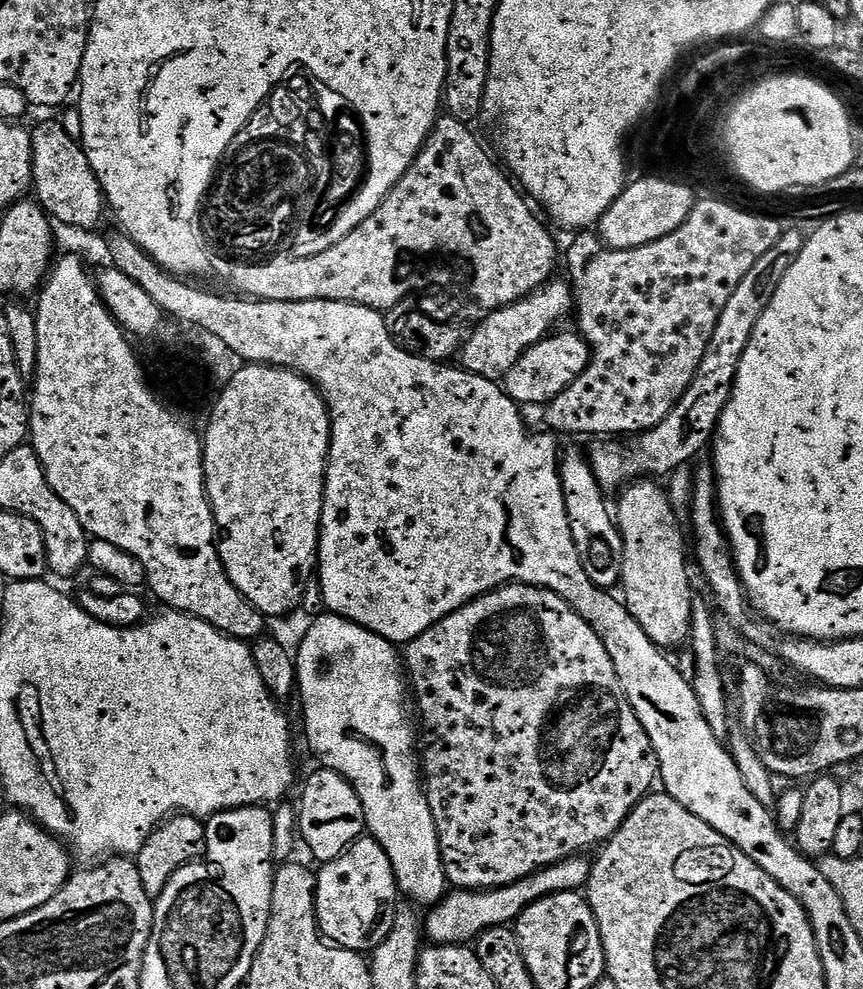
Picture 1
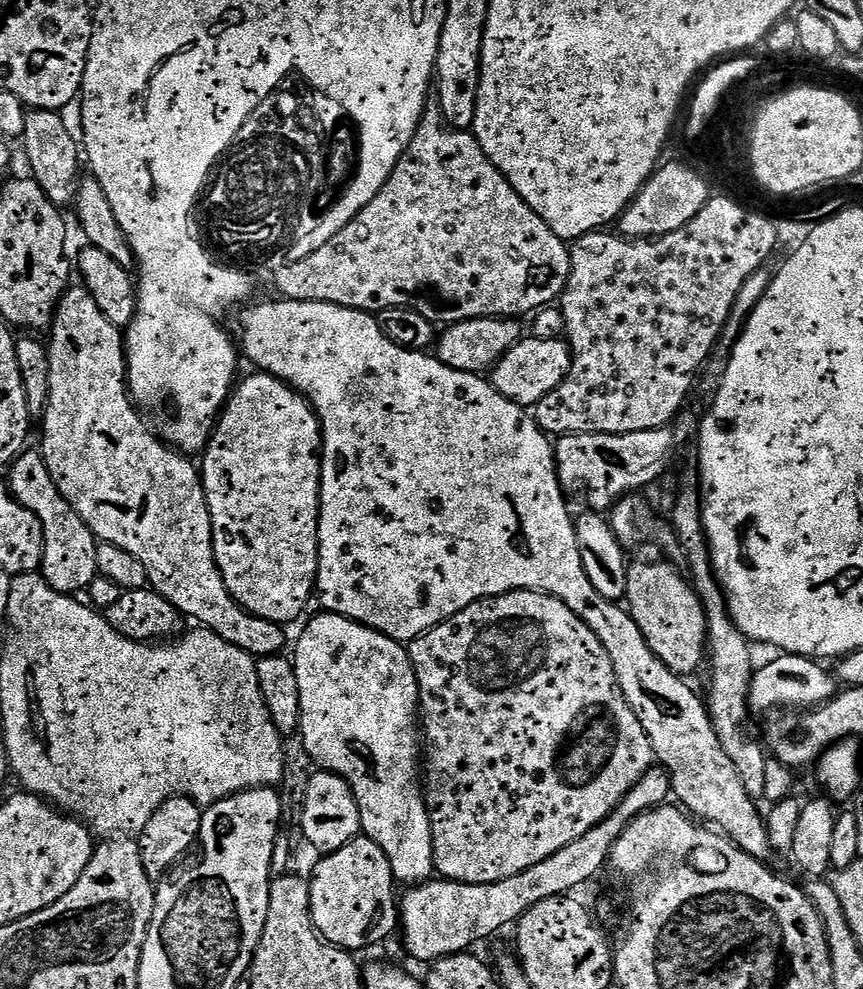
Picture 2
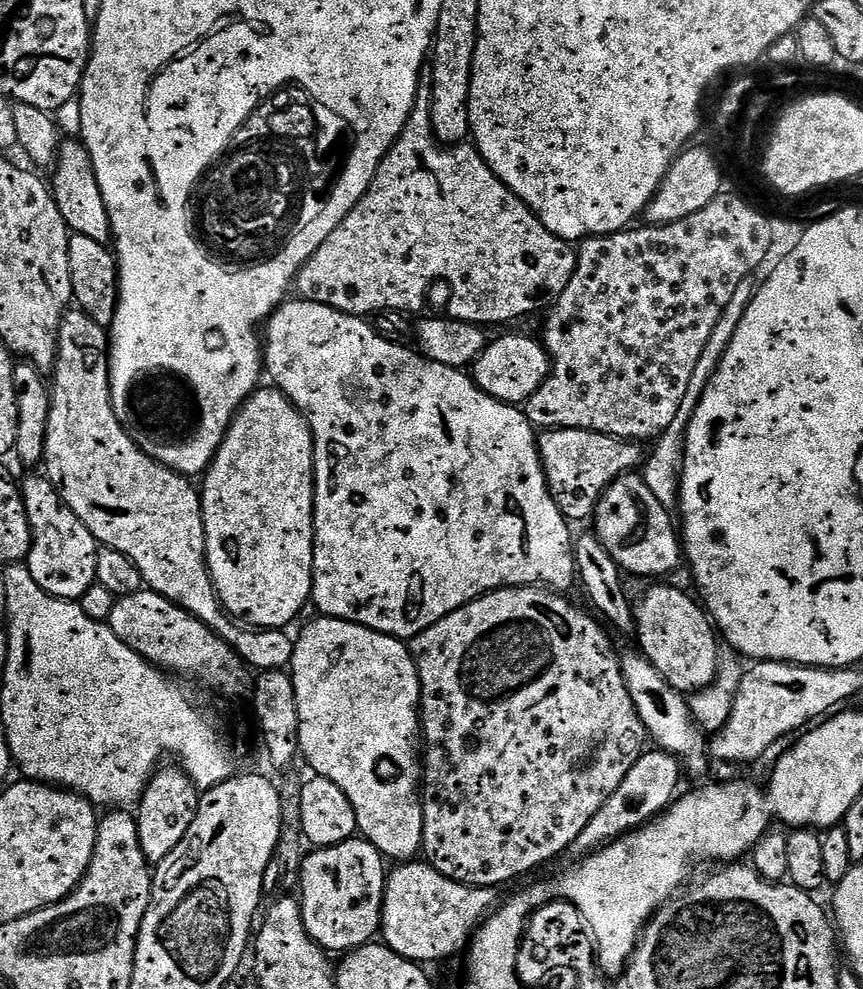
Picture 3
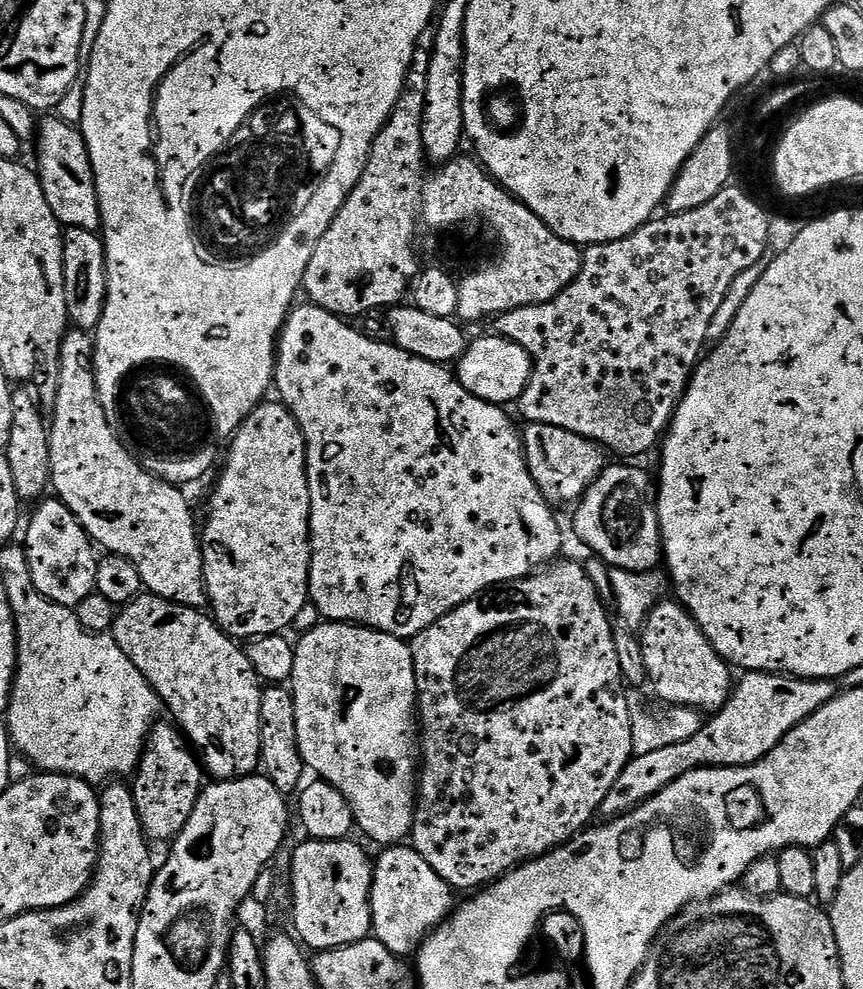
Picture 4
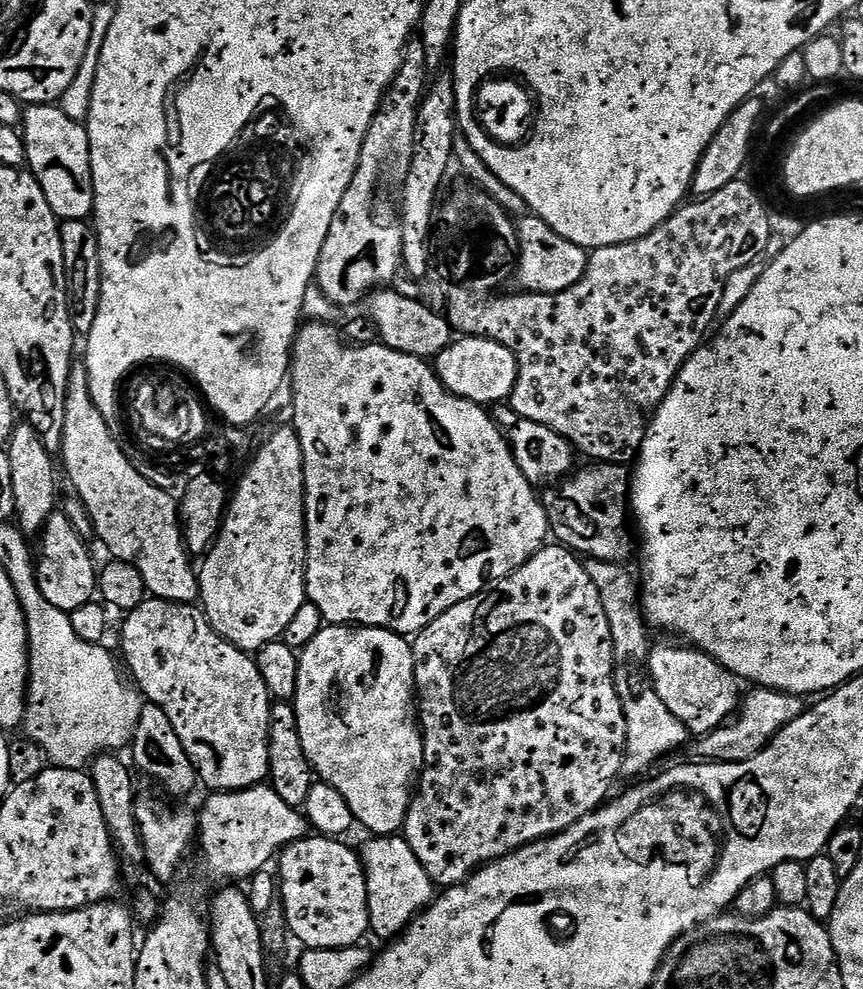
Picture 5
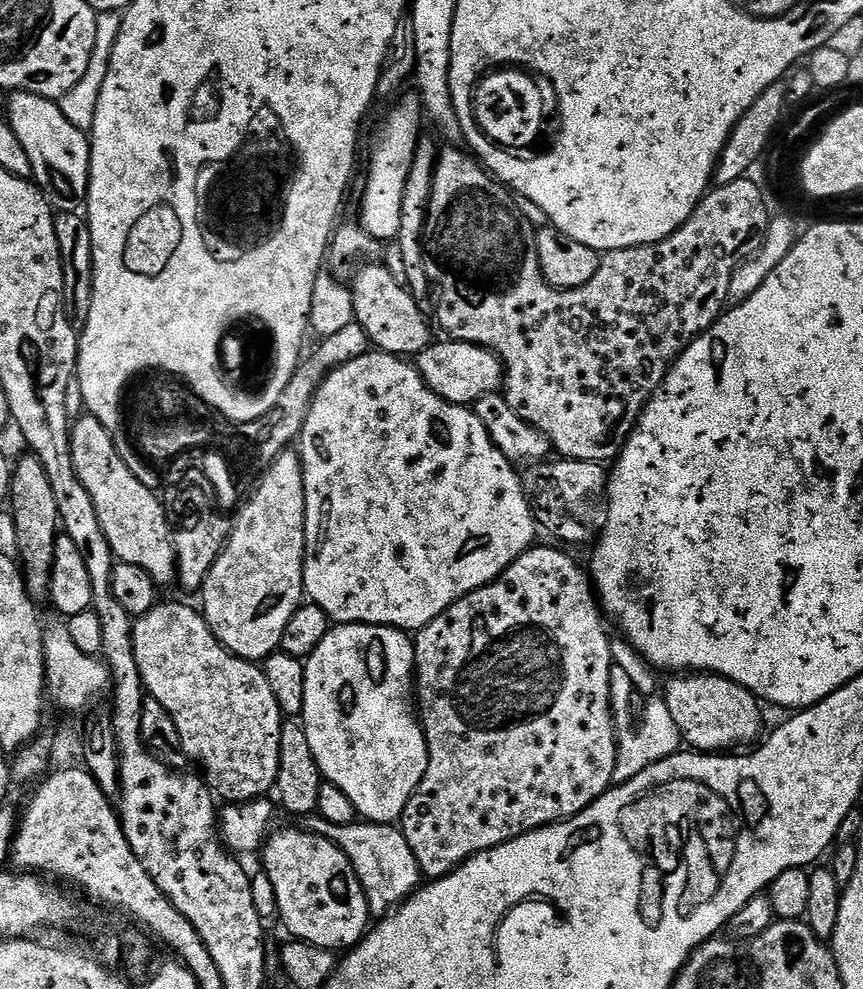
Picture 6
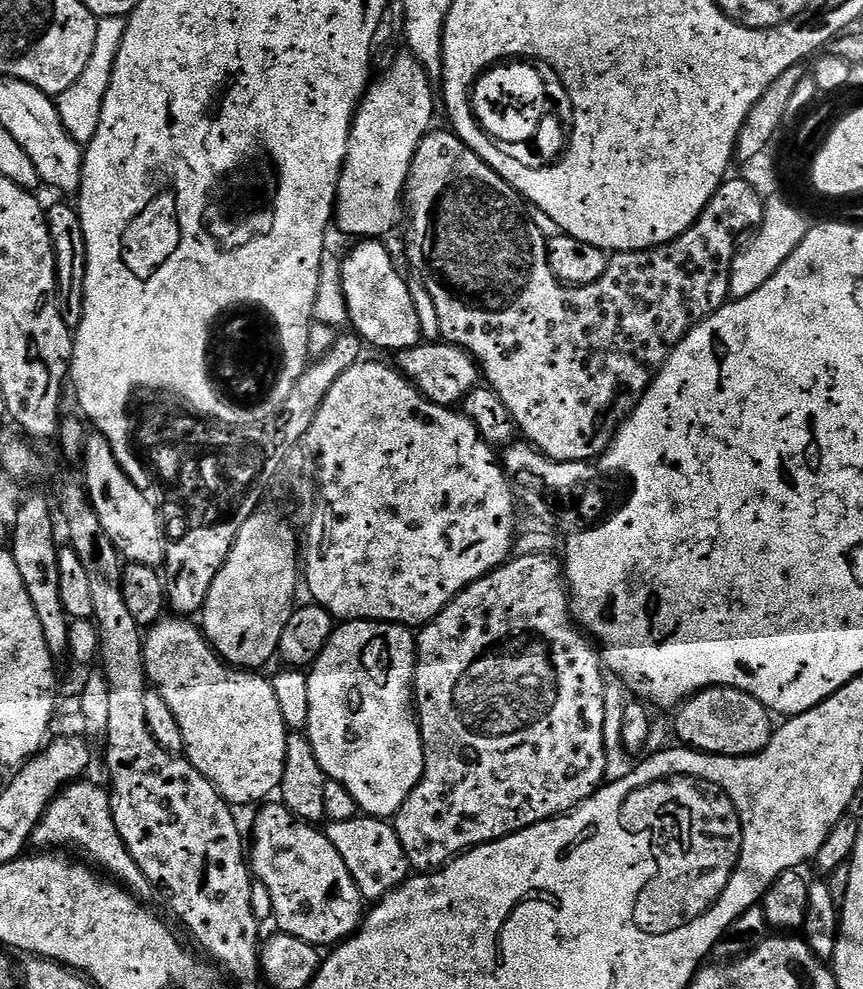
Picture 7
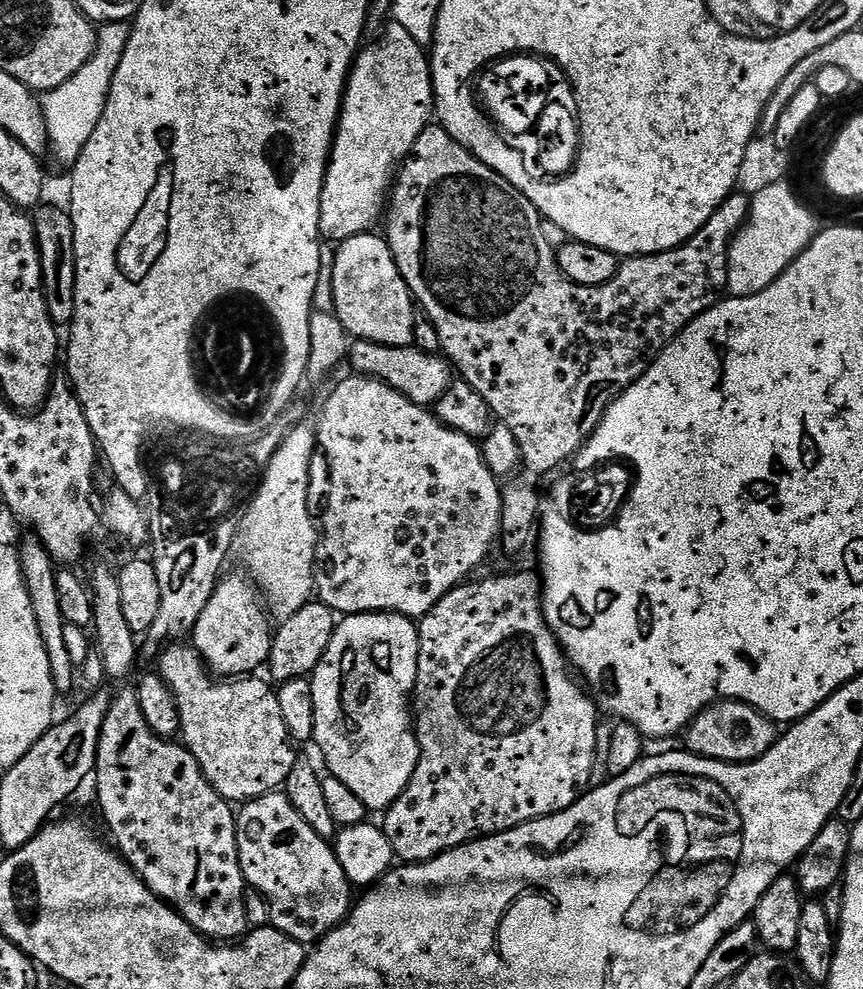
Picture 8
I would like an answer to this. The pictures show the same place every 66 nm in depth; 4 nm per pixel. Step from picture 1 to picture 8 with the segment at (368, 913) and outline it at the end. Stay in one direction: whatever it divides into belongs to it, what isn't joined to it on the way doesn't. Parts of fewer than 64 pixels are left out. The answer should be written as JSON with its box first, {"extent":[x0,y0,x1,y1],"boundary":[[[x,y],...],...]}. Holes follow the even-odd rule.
{"extent":[236,791,354,945],"boundary":[[[283,791],[268,792],[257,800],[247,801],[241,808],[244,809],[239,809],[236,817],[236,841],[245,885],[264,897],[268,904],[271,927],[300,944],[315,945],[348,917],[354,903],[354,885],[343,872],[335,847],[314,834],[314,830],[310,830],[306,818],[298,814],[298,810]]]}

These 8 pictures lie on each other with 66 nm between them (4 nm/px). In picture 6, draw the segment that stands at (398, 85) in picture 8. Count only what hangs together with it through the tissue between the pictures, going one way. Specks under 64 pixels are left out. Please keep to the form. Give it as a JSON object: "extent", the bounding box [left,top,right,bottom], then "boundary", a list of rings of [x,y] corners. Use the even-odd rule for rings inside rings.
{"extent":[358,94,422,242],"boundary":[[[416,94],[411,95],[401,95],[395,101],[397,104],[389,110],[388,117],[381,122],[380,129],[372,140],[372,153],[368,156],[368,177],[364,180],[364,193],[360,196],[358,223],[361,228],[381,242],[395,241],[400,235],[402,198],[406,190],[406,178],[410,174],[412,159],[422,135],[420,97]]]}

